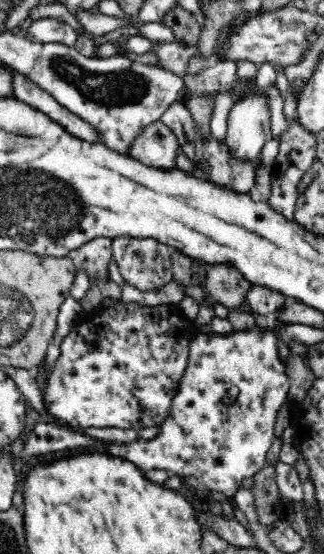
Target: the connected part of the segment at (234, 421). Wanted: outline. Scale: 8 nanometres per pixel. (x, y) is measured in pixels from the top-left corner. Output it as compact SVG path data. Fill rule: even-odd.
M273 328L207 334L199 332L189 350L189 366L179 394L173 398L171 416L153 440L135 440L131 444L99 444L99 440L73 432L59 424L37 422L21 460L33 456L51 456L77 448L101 448L133 460L147 470L167 470L175 476L193 476L207 490L235 498L241 480L253 478L267 466L267 452L275 442L275 420L285 402L289 402L289 374L279 360L279 344Z

